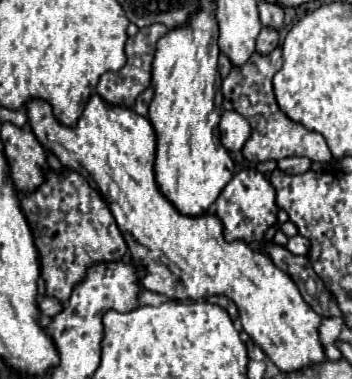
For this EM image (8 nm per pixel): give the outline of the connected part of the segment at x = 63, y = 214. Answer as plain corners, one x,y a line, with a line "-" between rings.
50,171
48,179
38,191
18,197
36,241
40,273
46,281
46,295
56,297
62,305
68,305
72,289
86,279
92,265
122,261
122,257
128,253
126,241
106,201
94,189
90,189
82,175
72,171
56,175

